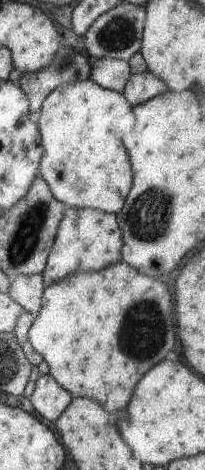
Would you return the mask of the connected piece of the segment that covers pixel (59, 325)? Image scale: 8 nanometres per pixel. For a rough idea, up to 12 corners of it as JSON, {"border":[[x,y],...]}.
{"border":[[123,263],[46,288],[28,331],[74,398],[123,412],[175,337]]}

